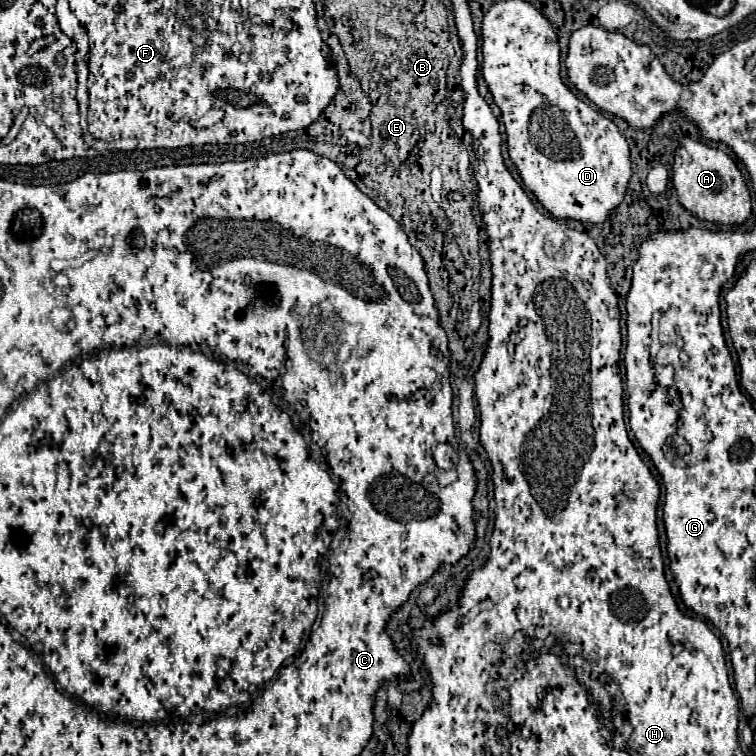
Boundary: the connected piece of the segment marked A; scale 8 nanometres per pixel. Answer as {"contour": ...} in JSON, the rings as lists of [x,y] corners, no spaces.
{"contour":[[[684,142],[684,148],[690,154],[692,162],[684,162],[680,156],[676,156],[674,170],[672,170],[672,184],[678,202],[692,216],[700,220],[708,220],[724,226],[744,224],[752,214],[752,204],[750,204],[750,192],[746,188],[746,182],[740,170],[736,168],[734,160],[726,152],[720,152],[718,148],[702,146],[700,142]]]}

